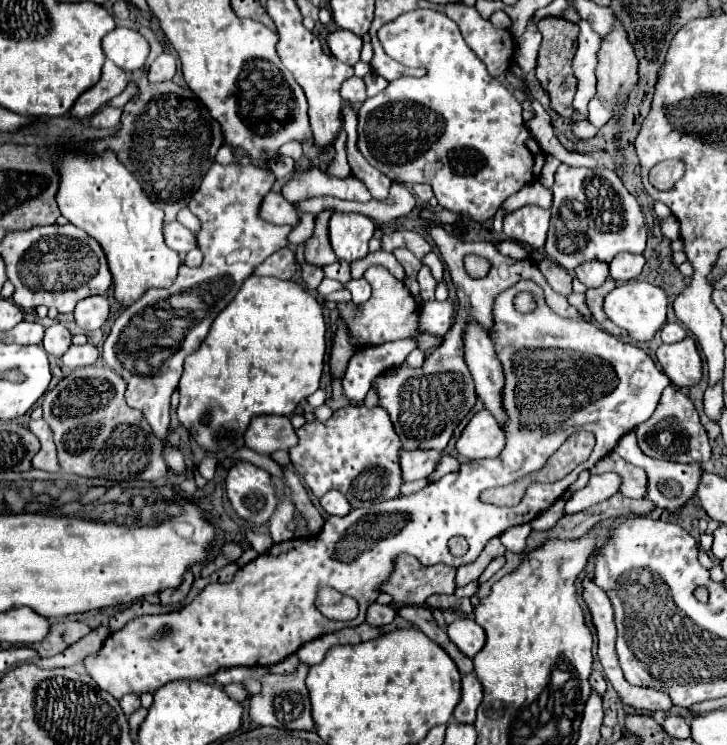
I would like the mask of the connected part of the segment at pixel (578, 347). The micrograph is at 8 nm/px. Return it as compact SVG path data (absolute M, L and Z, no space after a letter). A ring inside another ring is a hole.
M522 281L510 287L508 291L504 291L500 297L496 297L494 317L496 317L496 325L490 337L496 341L496 351L504 367L504 377L506 377L504 407L508 413L506 447L500 453L500 457L464 463L458 473L450 473L440 481L426 485L418 493L396 497L392 501L384 501L372 507L352 509L346 517L330 517L324 523L324 537L320 531L318 535L308 535L304 539L290 539L290 541L272 545L266 553L258 555L254 561L240 567L230 583L208 583L194 597L194 601L184 605L180 611L162 613L162 615L142 615L128 621L120 631L108 635L108 639L98 649L98 653L84 659L84 667L90 673L90 677L116 699L122 699L128 693L134 693L140 697L144 693L154 693L160 685L172 679L204 679L214 675L218 669L228 669L228 667L258 667L258 665L270 667L284 661L286 657L296 653L304 643L320 635L334 633L344 627L360 625L364 621L366 609L378 599L380 585L390 579L394 561L400 553L418 557L422 565L448 563L450 567L460 567L464 563L474 561L480 549L484 549L484 545L488 543L488 539L504 533L508 527L530 523L532 519L536 519L544 509L548 509L548 505L556 503L564 495L564 491L576 481L580 471L592 469L612 449L594 449L592 455L584 463L580 463L580 467L576 467L570 475L566 475L566 479L562 481L530 485L526 489L526 495L516 507L498 507L498 505L482 503L478 495L484 489L510 485L520 477L532 471L538 471L540 467L544 467L548 457L570 437L570 433L586 425L592 425L592 423L600 423L602 427L612 425L612 427L618 427L618 435L622 437L624 433L632 431L636 425L644 423L654 413L662 391L670 385L670 379L656 369L650 355L644 353L640 347L622 343L620 339L598 329L590 321L584 321L584 319L568 321L568 319L556 317L556 313L552 313L544 305L540 287L532 281L530 283ZM520 291L528 291L534 295L534 301L538 303L538 307L532 313L516 311L514 297ZM454 535L466 537L470 545L468 553L462 557L454 557L448 551L448 539ZM324 585L354 597L360 607L358 617L352 621L332 621L324 617L314 605L316 591Z

